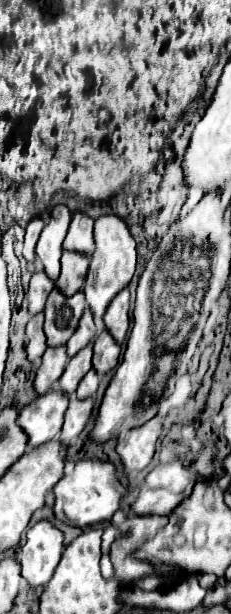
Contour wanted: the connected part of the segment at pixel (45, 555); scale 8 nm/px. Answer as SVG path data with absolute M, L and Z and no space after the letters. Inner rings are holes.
M38 522L26 534L26 544L20 552L22 576L30 586L46 586L60 562L64 536L50 522Z

